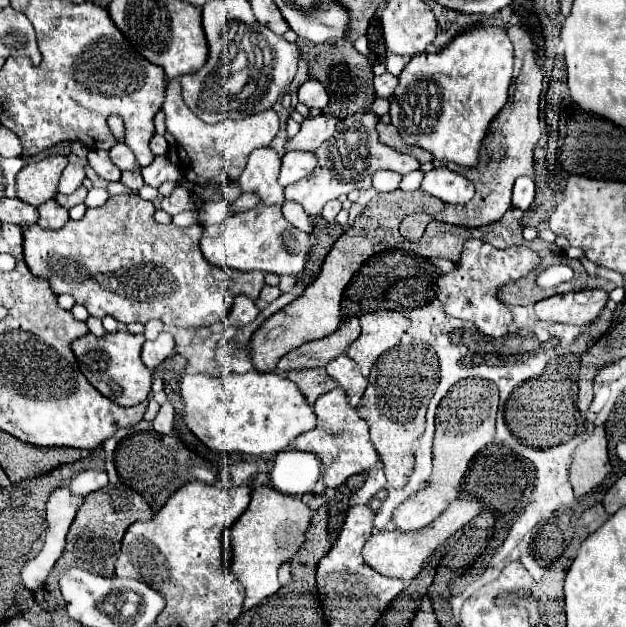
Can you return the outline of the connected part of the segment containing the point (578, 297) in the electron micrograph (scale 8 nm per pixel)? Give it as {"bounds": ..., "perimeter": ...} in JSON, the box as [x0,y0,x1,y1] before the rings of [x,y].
{"bounds":[534,290,608,326],"perimeter":[[[580,290],[540,300],[534,304],[534,310],[536,316],[546,322],[584,326],[600,314],[606,300],[608,294],[604,290]]]}

